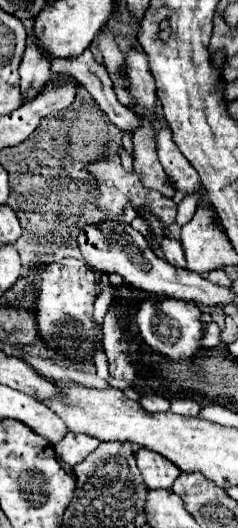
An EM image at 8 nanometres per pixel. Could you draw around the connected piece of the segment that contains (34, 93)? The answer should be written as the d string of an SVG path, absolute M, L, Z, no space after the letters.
M28 43L22 63L20 63L20 91L22 95L32 101L38 97L42 87L50 81L52 71L50 71L50 61L36 51L34 43Z

